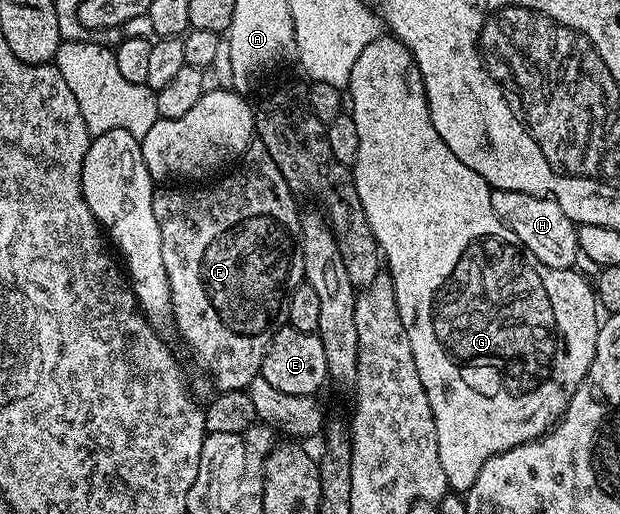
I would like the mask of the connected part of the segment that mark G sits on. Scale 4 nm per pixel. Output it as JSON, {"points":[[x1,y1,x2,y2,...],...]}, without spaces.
{"points":[[381,35,375,37,375,39,368,44,366,51,362,51,362,55,358,55,358,63,354,63,354,71,350,71,350,79,348,80,346,93,347,96,352,96,350,115,354,119,354,127,358,127,358,159,354,166,358,199,362,203,362,211,370,223,370,231,374,231,374,239,380,244,380,252,383,260,386,262,386,271,392,276,392,282,394,283,394,299,398,303,398,315,402,319,402,327,406,331,406,339,410,339,410,351,414,355,414,367,418,367,418,379,422,379,422,387,426,387,426,399,430,399,430,411,434,415,434,427,438,435,438,459,442,459,442,471,446,471,449,490,464,495,467,494,468,488,474,483,474,479,478,479,478,471,482,471,482,467,491,457,499,453,510,451,519,445,524,445,527,441,535,441,536,438,544,436,544,434,564,416,564,412,570,403,570,399,574,395,574,391,578,391,578,383,584,381,584,376,590,371,590,363,596,354,596,330,598,328,598,317,596,321,596,313,598,314,596,291,590,284,589,278,587,281,582,274,576,273,577,270,575,268,555,269,554,267,546,267,546,263,542,263,533,253,528,252,528,248,520,242,518,235,514,235,514,231,510,231,510,227,506,227,500,222,492,206,492,186,488,184,486,179,482,179,482,175,478,175,478,171,466,167,466,163,462,163,462,159,458,159,458,155,454,155,454,151,450,151,450,147,446,147,446,143,442,143,438,131,434,131,434,123,430,123,430,111,428,110,426,99,424,98,422,75,418,71,416,60,412,58,412,53,398,38,391,35]]}

